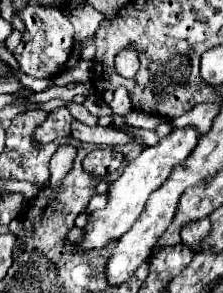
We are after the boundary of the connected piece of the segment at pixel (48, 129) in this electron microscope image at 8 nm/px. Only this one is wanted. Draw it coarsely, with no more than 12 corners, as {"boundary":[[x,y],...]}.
{"boundary":[[67,107],[53,109],[33,131],[33,145],[71,135]]}

